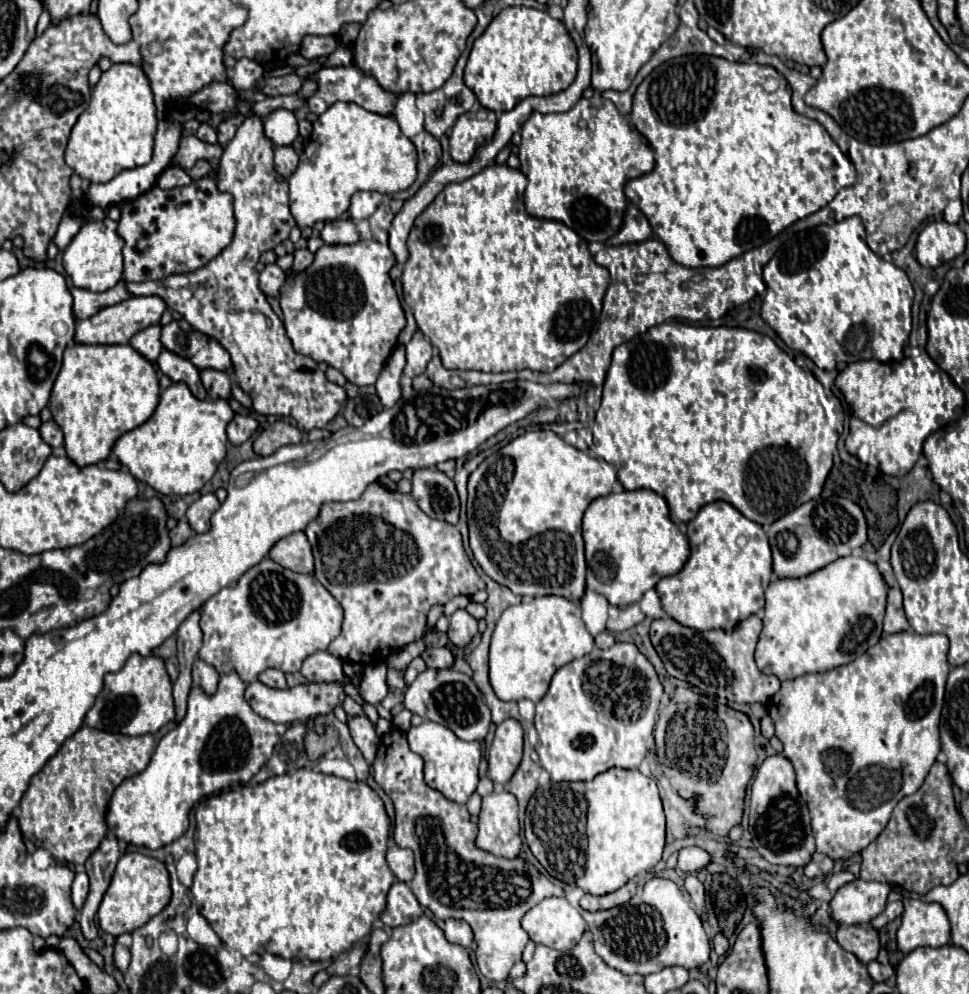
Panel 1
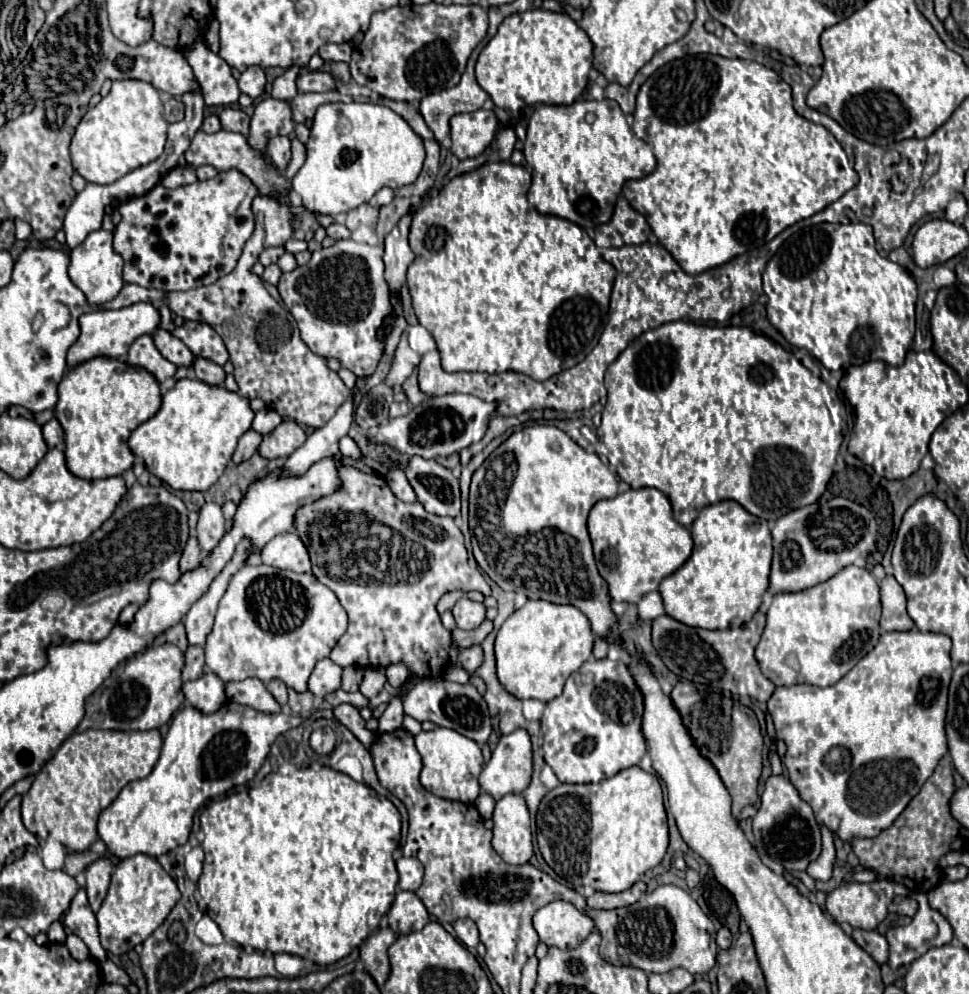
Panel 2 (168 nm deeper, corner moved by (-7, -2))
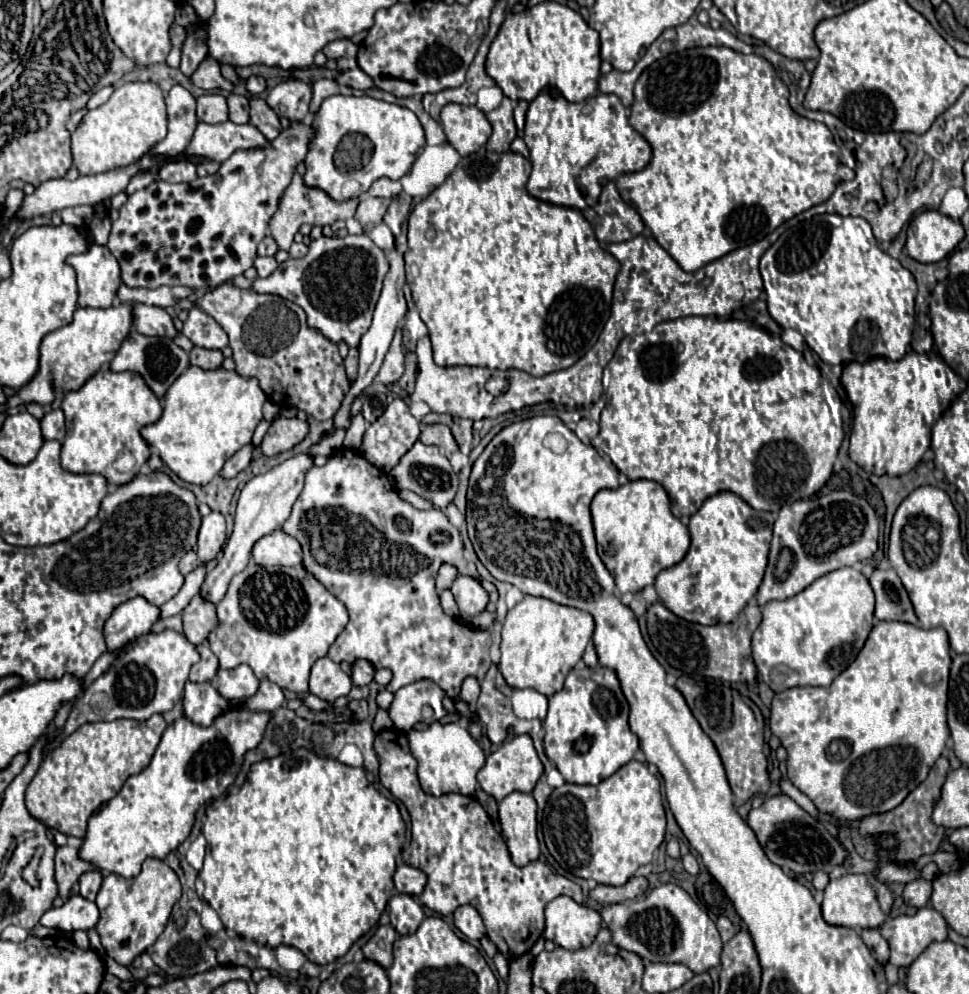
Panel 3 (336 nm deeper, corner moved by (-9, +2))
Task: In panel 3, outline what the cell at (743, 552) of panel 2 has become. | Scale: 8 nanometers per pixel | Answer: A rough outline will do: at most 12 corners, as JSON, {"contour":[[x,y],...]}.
{"contour":[[733,492],[689,520],[655,580],[689,622],[727,624],[763,580],[771,512]]}

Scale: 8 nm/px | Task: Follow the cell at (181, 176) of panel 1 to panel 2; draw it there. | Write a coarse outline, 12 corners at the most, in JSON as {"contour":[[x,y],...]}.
{"contour":[[173,168],[163,176],[165,188],[197,182],[191,168]]}

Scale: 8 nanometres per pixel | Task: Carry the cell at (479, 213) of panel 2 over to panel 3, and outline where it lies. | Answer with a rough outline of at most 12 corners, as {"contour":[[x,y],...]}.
{"contour":[[481,148],[409,216],[437,366],[545,376],[619,262]]}

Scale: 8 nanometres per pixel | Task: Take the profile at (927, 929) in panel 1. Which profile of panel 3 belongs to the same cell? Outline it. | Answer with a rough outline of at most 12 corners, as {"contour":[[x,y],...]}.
{"contour":[[925,906],[889,918],[881,936],[889,964],[907,968],[931,942],[947,938],[947,922]]}

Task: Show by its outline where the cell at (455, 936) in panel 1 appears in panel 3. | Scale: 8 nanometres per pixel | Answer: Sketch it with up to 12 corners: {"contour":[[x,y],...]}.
{"contour":[[465,904],[455,910],[455,926],[471,940],[485,936],[479,912]]}

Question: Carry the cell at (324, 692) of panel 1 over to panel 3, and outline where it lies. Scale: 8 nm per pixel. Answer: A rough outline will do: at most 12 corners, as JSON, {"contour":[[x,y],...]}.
{"contour":[[247,664],[217,672],[217,690],[227,700],[257,692],[259,680]]}

